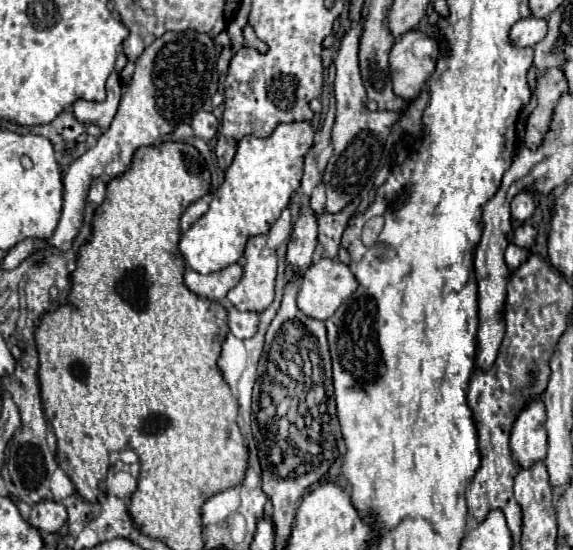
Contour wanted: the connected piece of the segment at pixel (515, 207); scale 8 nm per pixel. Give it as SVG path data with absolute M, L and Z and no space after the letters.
M522 191L518 193L514 199L512 199L512 217L518 219L518 221L526 221L532 217L536 205L534 205L534 199L532 199L532 193L530 191Z

